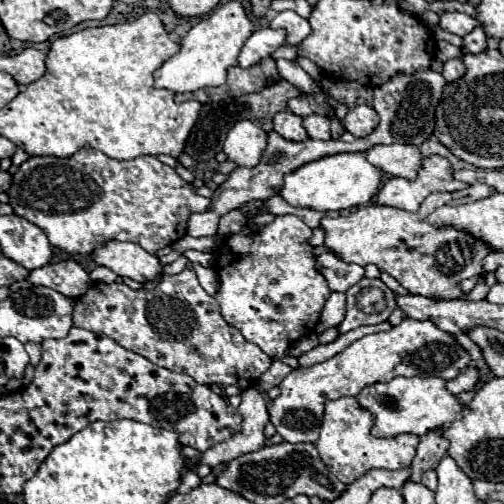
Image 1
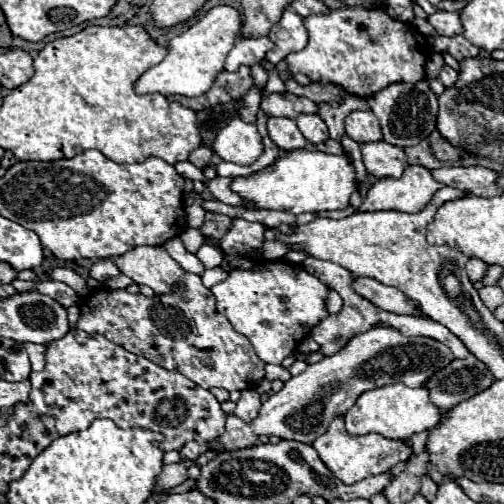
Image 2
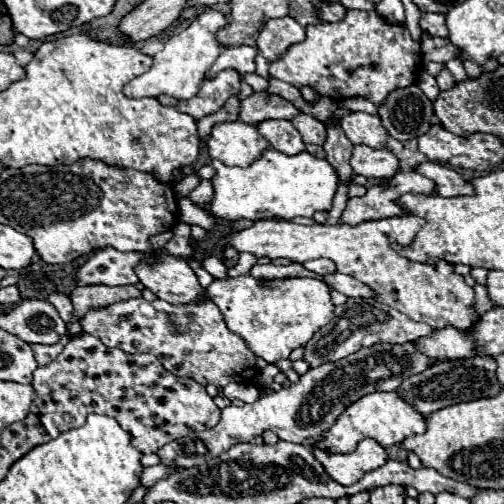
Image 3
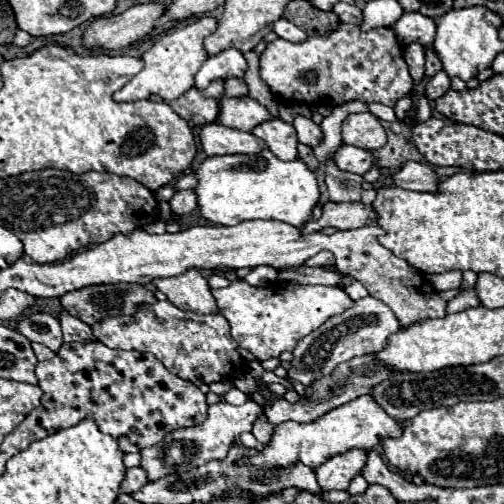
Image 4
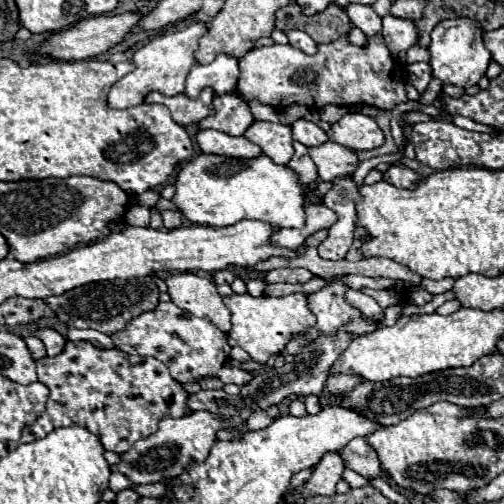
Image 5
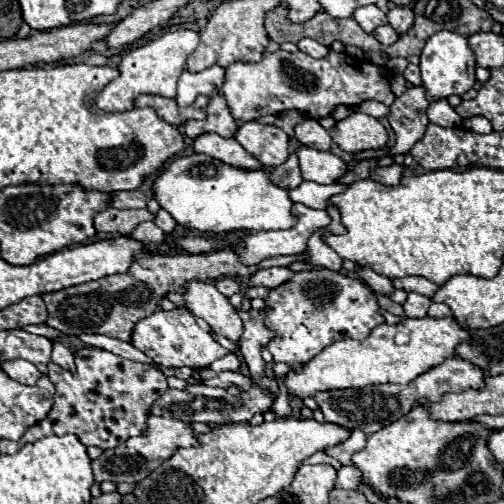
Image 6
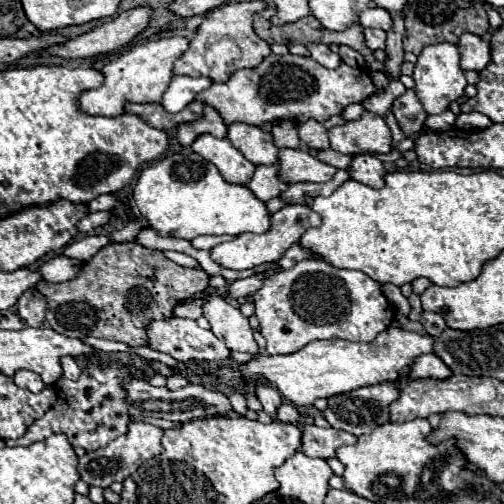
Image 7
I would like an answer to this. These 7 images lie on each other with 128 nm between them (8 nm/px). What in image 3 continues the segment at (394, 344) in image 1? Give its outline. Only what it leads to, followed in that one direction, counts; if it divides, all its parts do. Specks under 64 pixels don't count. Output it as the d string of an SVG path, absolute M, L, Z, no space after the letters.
M410 342L396 346L376 344L372 348L362 348L360 352L354 352L338 362L322 364L320 368L308 370L290 388L282 388L280 392L268 392L260 396L254 404L244 404L240 408L222 408L220 422L214 428L184 436L180 440L172 440L156 454L160 456L160 462L170 468L192 468L200 466L200 462L220 456L234 444L252 442L254 436L262 434L262 430L272 430L280 440L312 448L312 440L318 440L348 404L376 390L392 392L402 384L402 380L412 374L424 372L428 366L428 360L424 360L424 356L420 356L420 352L416 352Z

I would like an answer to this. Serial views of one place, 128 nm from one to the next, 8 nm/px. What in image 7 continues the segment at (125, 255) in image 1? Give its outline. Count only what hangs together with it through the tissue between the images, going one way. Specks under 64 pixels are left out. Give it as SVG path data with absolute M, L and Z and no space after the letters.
M208 294L208 302L204 304L204 316L210 322L212 332L230 348L238 352L256 354L258 344L252 336L252 328L248 318L242 312L228 304L220 294Z

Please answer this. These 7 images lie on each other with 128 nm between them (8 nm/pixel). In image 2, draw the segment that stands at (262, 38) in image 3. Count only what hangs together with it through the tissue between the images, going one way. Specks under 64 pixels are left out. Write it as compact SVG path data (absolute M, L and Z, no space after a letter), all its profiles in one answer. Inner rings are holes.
M286 10L280 22L270 28L268 38L274 42L274 48L266 54L266 60L272 66L278 66L278 62L284 60L290 52L298 52L306 46L308 32L304 28L302 18L296 12ZM276 68L268 70L268 84L264 88L264 94L274 94L274 92L282 92L284 90L284 80L280 80L280 76L276 74Z

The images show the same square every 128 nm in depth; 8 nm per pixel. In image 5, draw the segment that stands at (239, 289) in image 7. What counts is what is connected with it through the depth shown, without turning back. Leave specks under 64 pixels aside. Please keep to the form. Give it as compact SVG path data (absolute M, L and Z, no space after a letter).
M276 268L276 270L270 270L266 276L264 276L264 282L266 284L272 284L272 282L290 282L290 284L298 284L298 282L308 282L312 280L314 274L308 272L306 268Z

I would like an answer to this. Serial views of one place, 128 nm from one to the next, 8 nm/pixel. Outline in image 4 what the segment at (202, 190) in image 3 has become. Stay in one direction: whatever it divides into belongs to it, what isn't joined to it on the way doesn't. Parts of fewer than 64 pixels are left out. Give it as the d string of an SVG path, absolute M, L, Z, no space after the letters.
M182 190L182 192L176 192L168 204L172 212L178 216L190 214L196 208L196 196L192 196L192 190Z

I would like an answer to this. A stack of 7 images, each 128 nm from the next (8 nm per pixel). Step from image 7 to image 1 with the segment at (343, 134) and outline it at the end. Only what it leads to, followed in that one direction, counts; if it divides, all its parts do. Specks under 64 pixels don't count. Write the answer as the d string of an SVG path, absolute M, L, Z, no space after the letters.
M354 106L344 118L344 126L350 134L364 138L378 126L378 114L370 106Z

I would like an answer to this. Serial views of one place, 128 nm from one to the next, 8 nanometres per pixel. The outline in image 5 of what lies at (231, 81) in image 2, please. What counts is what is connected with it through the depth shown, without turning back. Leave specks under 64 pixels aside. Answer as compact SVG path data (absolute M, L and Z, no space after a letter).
M206 88L200 94L200 98L196 98L196 100L192 100L192 98L184 96L184 94L168 98L168 96L162 96L158 92L150 92L144 98L144 102L148 102L148 104L154 104L154 102L164 104L170 110L174 122L180 124L180 126L186 126L186 124L196 124L198 120L212 114L212 98L214 98L212 90Z

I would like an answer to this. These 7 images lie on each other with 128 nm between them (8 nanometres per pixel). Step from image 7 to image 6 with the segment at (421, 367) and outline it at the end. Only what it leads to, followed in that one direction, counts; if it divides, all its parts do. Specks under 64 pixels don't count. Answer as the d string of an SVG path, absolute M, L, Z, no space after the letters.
M446 358L442 364L430 368L428 372L420 374L418 378L414 378L410 384L404 386L380 384L380 386L368 386L358 390L348 388L348 392L318 392L314 400L320 404L320 410L328 422L348 430L358 428L364 434L372 434L396 422L400 416L406 416L416 402L440 400L444 392L462 392L464 388L480 388L480 384L484 384L484 372L480 372L480 368L472 368L472 364L460 358Z

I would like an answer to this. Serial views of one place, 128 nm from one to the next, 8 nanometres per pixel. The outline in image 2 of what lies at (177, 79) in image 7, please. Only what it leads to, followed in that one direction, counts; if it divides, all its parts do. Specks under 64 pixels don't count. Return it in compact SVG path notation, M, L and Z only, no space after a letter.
M264 36L264 38L240 38L234 44L234 48L230 50L230 54L226 56L224 70L236 72L236 68L240 68L240 66L254 66L264 58L264 54L270 48L272 48L272 40L268 40L268 36Z

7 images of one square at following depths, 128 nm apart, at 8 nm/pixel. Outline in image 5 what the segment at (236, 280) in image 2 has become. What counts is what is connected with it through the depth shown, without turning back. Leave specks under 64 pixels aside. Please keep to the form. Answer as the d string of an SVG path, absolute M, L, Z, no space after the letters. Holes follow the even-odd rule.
M348 290L348 300L352 300L352 304L356 304L356 308L360 308L366 316L374 318L376 322L380 322L384 318L384 310L378 306L378 302L374 298L366 296L364 292ZM232 294L230 298L224 298L224 304L232 314L232 330L228 334L236 340L236 344L242 350L250 354L254 362L260 362L260 364L266 364L266 360L272 354L280 352L292 334L306 332L314 324L312 312L308 312L306 294L290 294L282 298L272 298L272 296L252 298L250 294L244 294L244 296Z

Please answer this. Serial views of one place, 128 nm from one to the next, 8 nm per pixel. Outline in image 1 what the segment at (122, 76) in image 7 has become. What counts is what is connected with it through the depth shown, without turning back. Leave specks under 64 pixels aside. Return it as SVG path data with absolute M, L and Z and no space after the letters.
M226 2L216 6L206 18L202 18L190 32L180 40L180 50L168 58L154 72L154 88L166 88L170 92L196 92L200 88L222 86L226 80L226 70L236 66L236 56L254 32L252 20L246 16L240 2Z

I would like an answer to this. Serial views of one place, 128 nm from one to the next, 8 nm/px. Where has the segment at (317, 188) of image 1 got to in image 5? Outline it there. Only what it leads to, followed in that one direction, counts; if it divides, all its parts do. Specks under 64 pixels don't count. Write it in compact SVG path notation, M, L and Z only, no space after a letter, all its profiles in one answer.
M200 154L196 156L194 160L188 160L182 164L182 168L178 170L176 174L176 182L174 182L174 196L172 196L172 204L180 210L180 214L184 214L190 222L194 224L206 224L206 226L232 226L244 218L248 220L262 220L262 222L268 222L272 228L302 228L304 226L304 192L306 192L306 186L302 186L298 182L298 174L294 174L288 166L278 166L274 164L268 156L258 156L258 158L252 158L252 160L236 160L236 158L226 158L226 156L212 156L212 154Z

